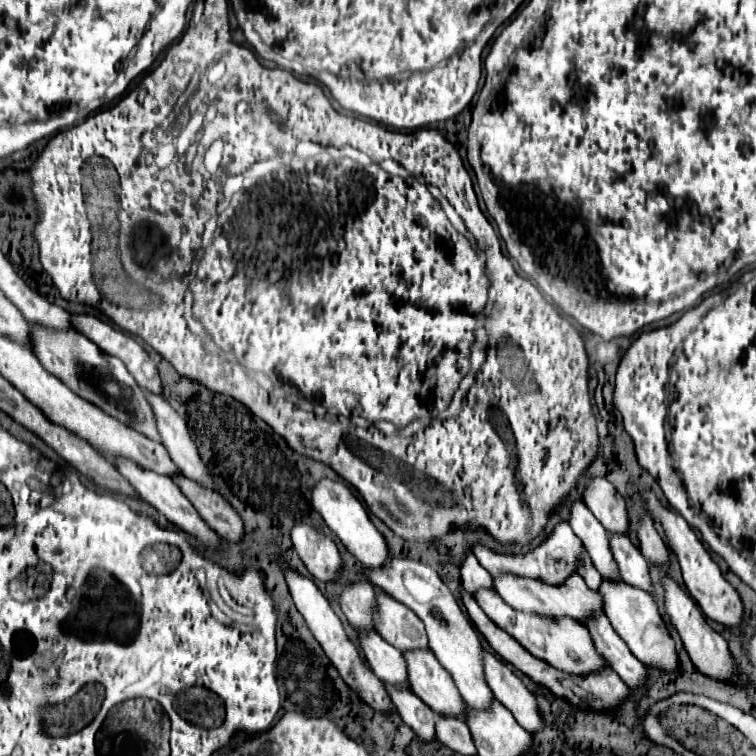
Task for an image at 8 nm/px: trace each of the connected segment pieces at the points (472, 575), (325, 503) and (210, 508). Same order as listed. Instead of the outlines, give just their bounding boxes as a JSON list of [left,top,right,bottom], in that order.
[[461,554,493,596],[313,480,389,568],[175,476,245,542]]

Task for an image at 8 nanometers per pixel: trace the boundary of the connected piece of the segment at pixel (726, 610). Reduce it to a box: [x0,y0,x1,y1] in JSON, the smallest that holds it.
[643,492,745,628]

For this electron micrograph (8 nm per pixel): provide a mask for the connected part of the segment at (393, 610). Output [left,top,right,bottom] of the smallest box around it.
[375,594,429,652]

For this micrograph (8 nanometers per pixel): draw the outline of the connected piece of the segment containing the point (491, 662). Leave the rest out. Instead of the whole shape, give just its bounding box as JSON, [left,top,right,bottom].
[483,652,545,732]

